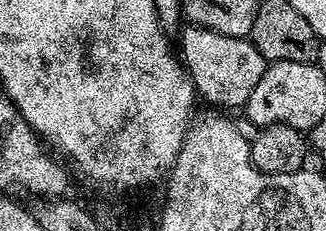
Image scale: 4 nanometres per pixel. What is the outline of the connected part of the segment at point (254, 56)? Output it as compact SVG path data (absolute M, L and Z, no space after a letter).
M195 25L185 26L180 33L184 70L195 85L197 96L216 109L241 108L247 104L266 66L262 53L258 53L255 45L247 38L230 37Z

